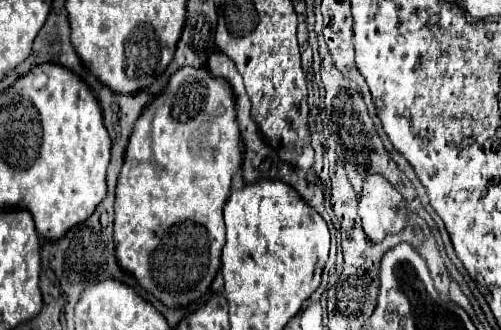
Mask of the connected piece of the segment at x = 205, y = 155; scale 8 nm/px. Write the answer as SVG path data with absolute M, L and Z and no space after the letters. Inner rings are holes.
M182 67L182 69L174 71L166 91L152 99L152 103L144 109L144 113L140 115L140 119L134 125L134 131L132 131L128 147L126 147L124 165L122 165L122 171L118 175L116 201L114 201L116 259L124 269L128 269L136 277L136 281L138 281L138 285L142 289L152 293L166 307L174 307L174 309L176 307L186 307L186 305L198 301L210 289L210 285L212 285L212 281L214 281L214 277L216 277L216 273L220 269L220 253L222 253L222 247L224 247L222 207L224 207L224 203L226 203L226 199L230 195L232 177L240 169L240 165L242 165L242 147L240 147L240 129L238 129L238 123L236 123L236 99L232 95L232 89L228 87L228 83L224 83L224 79L210 77L210 73L204 67L200 67L200 69Z

